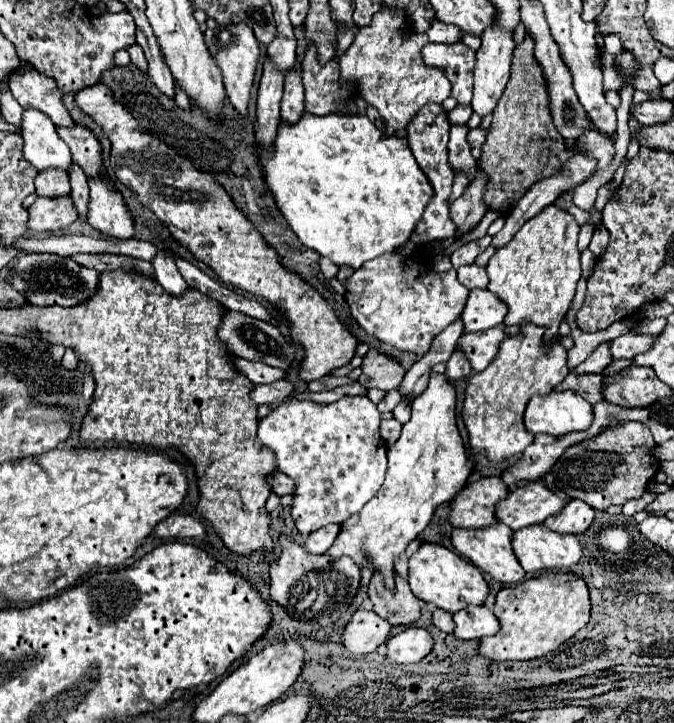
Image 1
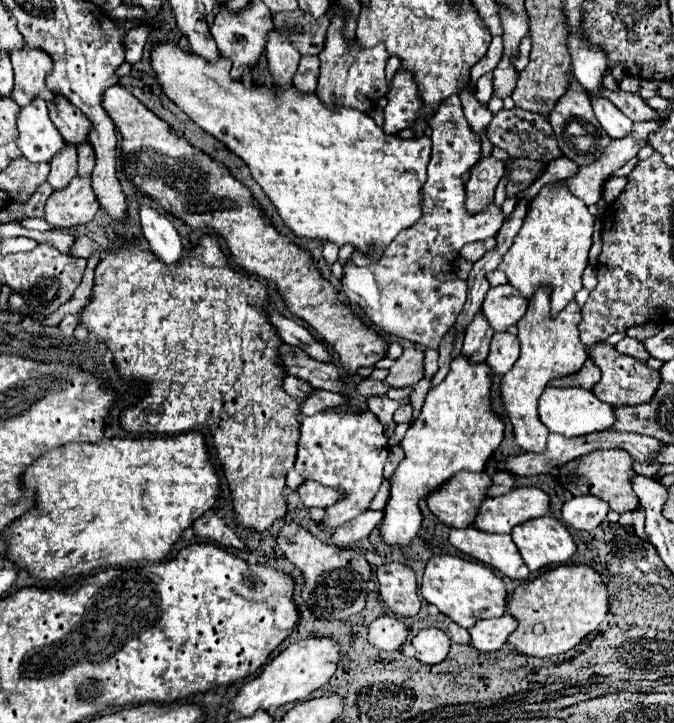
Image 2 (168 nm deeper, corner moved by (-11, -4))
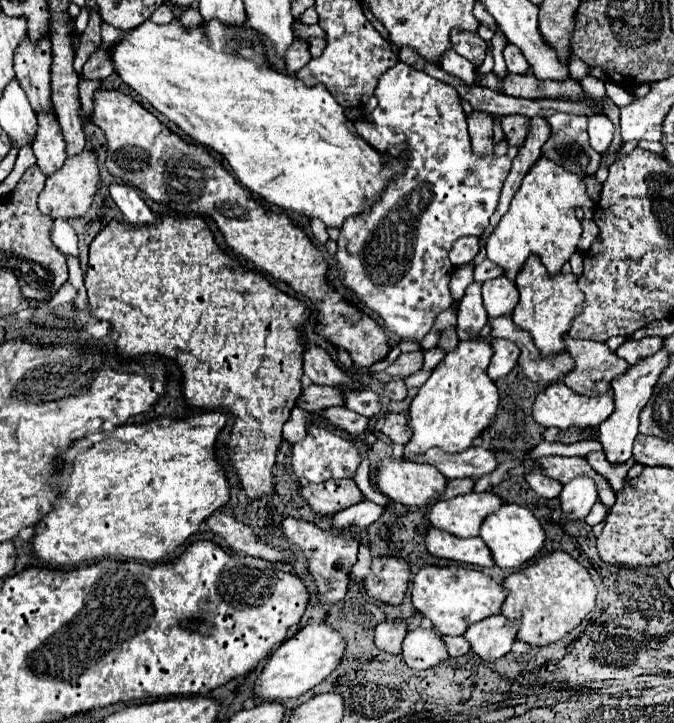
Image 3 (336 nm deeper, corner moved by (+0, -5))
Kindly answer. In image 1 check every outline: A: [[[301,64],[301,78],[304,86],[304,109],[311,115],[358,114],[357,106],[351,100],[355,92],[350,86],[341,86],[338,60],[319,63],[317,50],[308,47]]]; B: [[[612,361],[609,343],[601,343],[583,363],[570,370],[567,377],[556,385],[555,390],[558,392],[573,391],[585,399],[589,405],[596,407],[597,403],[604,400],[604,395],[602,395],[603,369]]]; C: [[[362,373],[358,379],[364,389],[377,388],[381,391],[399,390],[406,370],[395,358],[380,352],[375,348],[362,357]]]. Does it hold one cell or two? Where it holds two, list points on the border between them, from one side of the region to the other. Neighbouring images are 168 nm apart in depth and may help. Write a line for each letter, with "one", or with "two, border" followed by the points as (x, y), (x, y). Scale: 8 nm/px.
A: one
B: two, border (571, 370), (577, 374), (601, 374)
C: one

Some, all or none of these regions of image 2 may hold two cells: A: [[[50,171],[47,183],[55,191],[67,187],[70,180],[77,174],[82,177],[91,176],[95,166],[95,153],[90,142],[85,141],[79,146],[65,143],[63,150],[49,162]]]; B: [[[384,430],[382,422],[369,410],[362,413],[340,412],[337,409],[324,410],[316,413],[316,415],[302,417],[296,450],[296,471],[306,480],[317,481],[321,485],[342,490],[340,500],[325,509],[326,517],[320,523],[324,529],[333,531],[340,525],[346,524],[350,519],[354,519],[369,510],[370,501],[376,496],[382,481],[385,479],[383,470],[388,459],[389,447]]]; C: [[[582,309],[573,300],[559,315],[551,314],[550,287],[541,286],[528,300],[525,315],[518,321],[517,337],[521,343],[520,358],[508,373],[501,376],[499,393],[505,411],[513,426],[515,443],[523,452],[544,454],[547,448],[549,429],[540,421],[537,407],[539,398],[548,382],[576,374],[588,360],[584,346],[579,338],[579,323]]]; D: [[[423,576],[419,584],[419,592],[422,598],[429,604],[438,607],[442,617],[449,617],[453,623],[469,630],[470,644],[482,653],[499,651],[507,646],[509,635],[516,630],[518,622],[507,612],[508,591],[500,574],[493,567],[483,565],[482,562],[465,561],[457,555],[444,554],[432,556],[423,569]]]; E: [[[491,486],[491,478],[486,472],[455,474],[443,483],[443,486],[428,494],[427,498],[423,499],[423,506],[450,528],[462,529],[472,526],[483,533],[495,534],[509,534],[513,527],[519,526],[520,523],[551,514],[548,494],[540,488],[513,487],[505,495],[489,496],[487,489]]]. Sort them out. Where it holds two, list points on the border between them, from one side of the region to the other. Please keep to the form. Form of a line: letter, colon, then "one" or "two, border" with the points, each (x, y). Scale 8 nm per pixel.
A: two, border (77, 146), (77, 160), (77, 173)
B: one
C: one
D: two, border (506, 612), (500, 616), (482, 618), (469, 630)
E: two, border (488, 495), (479, 505), (478, 512), (471, 525)

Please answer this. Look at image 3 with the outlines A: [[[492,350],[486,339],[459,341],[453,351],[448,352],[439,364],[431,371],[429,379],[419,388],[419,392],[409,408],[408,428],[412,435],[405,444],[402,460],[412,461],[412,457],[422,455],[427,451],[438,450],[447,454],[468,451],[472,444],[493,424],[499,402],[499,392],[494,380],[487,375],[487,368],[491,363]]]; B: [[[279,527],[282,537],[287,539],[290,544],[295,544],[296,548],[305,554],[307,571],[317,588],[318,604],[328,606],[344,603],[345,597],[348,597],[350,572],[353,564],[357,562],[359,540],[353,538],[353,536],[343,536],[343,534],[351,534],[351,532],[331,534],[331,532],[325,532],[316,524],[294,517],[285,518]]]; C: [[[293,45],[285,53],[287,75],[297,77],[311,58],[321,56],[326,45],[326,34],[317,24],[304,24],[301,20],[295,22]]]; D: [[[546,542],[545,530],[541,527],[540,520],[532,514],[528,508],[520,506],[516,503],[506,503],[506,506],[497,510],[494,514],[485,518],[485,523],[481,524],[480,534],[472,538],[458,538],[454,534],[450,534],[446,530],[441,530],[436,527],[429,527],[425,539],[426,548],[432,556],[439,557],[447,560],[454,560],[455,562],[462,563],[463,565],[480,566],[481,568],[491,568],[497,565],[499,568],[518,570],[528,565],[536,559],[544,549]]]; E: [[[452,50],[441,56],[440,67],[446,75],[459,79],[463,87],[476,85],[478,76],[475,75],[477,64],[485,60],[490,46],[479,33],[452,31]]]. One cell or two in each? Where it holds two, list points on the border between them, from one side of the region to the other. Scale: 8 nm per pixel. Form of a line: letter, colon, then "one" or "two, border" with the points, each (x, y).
A: one
B: one
C: two, border (294, 39), (301, 39), (306, 44), (311, 57)
D: two, border (478, 536), (488, 547), (494, 564)
E: two, border (452, 50), (454, 49), (467, 59), (475, 62)

